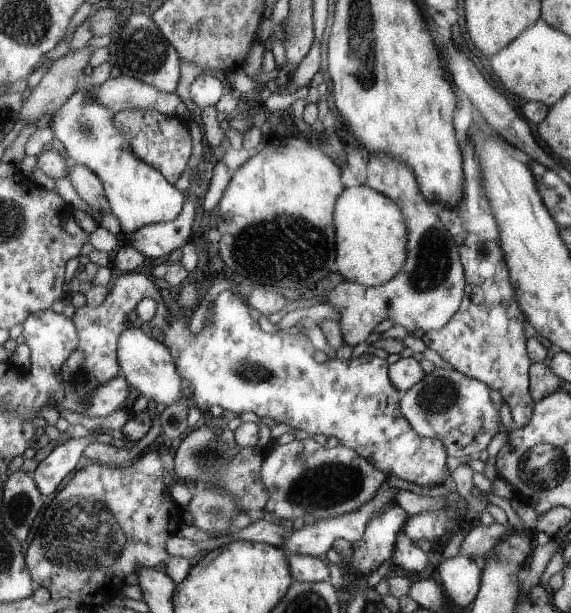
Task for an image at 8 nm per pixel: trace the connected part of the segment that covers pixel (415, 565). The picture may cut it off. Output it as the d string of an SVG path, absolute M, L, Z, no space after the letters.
M404 532L397 536L395 551L392 556L396 566L399 566L408 572L408 575L427 574L434 565L434 555L424 552L420 547L414 544Z

